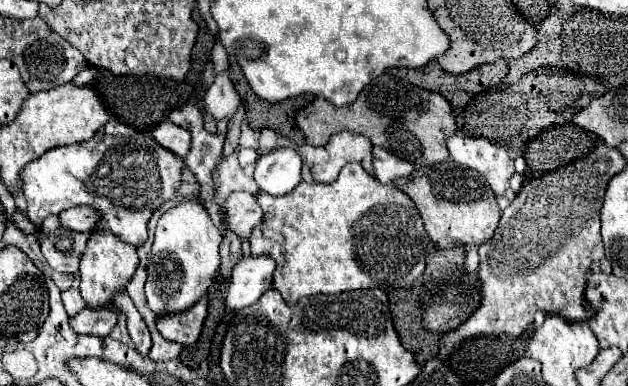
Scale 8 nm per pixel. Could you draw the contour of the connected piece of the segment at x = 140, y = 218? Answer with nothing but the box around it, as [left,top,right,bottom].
[22,132,184,246]

